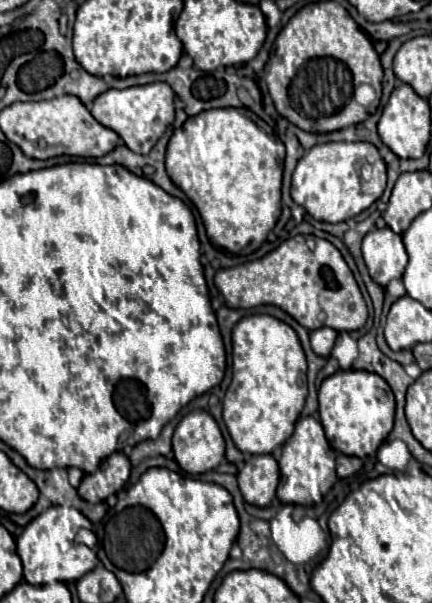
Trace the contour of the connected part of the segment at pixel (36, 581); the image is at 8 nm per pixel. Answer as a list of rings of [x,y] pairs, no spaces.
[[[54,506],[34,518],[16,540],[18,556],[24,566],[24,580],[34,586],[44,586],[50,582],[76,582],[86,572],[96,568],[96,554],[82,544],[74,544],[74,536],[81,528],[91,529],[92,524],[72,506]]]

